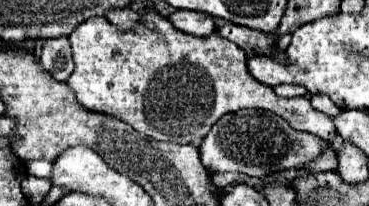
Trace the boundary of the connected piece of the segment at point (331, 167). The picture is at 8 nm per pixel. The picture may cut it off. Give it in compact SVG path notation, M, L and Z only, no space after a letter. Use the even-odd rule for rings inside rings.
M329 145L329 147L325 147L325 149L321 151L321 155L319 155L313 163L309 163L309 165L301 167L301 171L303 171L303 173L337 171L337 153L335 153L335 149L333 149L331 145Z

